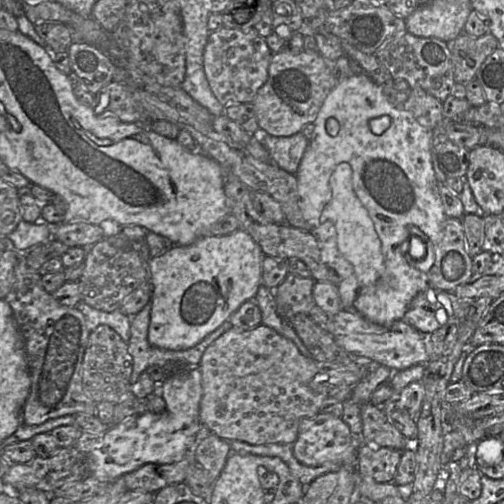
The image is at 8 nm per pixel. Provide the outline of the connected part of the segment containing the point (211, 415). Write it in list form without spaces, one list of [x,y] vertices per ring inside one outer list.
[[[266,325],[249,330],[231,327],[206,348],[198,365],[203,389],[201,424],[228,442],[292,445],[301,420],[317,415],[328,397],[316,362],[302,354],[292,340]]]

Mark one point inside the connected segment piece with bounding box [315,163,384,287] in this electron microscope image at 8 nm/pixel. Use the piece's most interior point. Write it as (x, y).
(357, 241)

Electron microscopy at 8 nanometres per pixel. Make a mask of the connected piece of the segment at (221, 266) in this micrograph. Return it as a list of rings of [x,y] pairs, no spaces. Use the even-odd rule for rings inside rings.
[[[238,229],[224,236],[203,236],[188,246],[170,245],[162,254],[148,261],[151,284],[151,312],[148,343],[156,348],[187,350],[224,322],[228,321],[244,302],[254,300],[261,285],[261,263],[264,258],[259,245],[244,230]]]

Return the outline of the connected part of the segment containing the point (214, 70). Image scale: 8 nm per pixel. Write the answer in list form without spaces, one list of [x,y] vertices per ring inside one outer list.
[[[221,27],[210,32],[203,53],[203,69],[209,87],[219,103],[223,107],[251,103],[268,79],[272,55],[265,38],[259,36],[254,28],[237,30]]]

